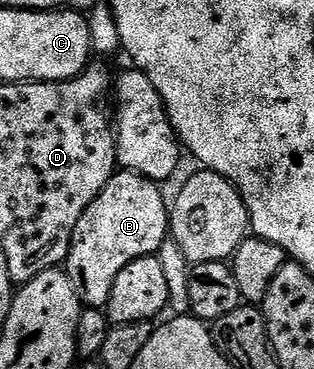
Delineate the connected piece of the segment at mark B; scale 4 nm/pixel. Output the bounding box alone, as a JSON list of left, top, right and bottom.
[66,172,170,308]

